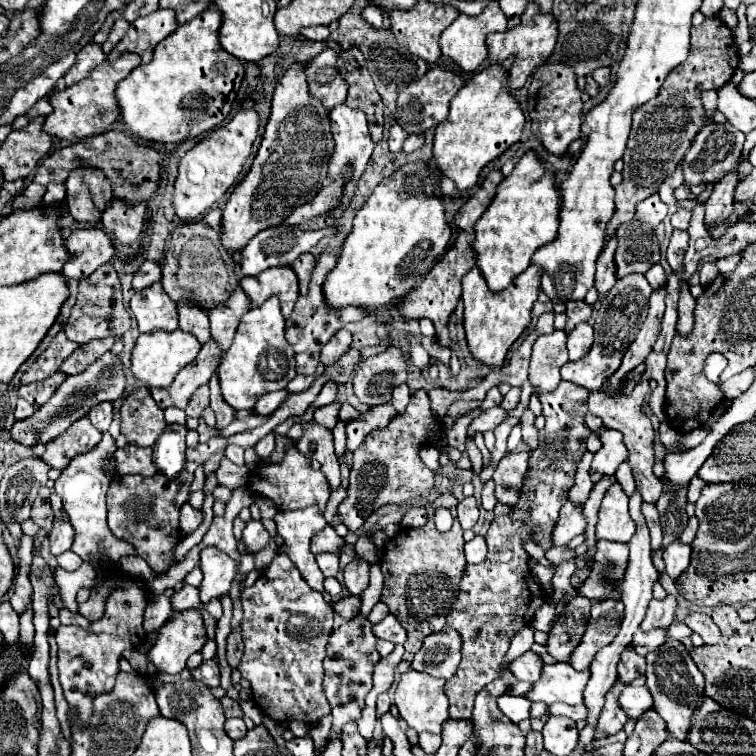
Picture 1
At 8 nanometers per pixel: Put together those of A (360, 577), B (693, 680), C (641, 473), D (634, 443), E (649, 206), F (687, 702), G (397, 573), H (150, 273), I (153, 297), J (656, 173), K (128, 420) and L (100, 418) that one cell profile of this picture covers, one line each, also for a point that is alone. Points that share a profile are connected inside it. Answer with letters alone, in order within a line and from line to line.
A
B F
C D
E
G
H
I
J
K
L

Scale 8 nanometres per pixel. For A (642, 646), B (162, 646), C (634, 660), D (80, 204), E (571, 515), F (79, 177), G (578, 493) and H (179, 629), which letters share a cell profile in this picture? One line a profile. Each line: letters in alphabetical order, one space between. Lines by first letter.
A
B H
C
D F
E
G

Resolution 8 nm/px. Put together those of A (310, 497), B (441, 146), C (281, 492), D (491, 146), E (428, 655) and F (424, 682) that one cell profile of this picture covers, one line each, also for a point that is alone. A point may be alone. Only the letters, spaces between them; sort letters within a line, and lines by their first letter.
A C
B D
E
F

